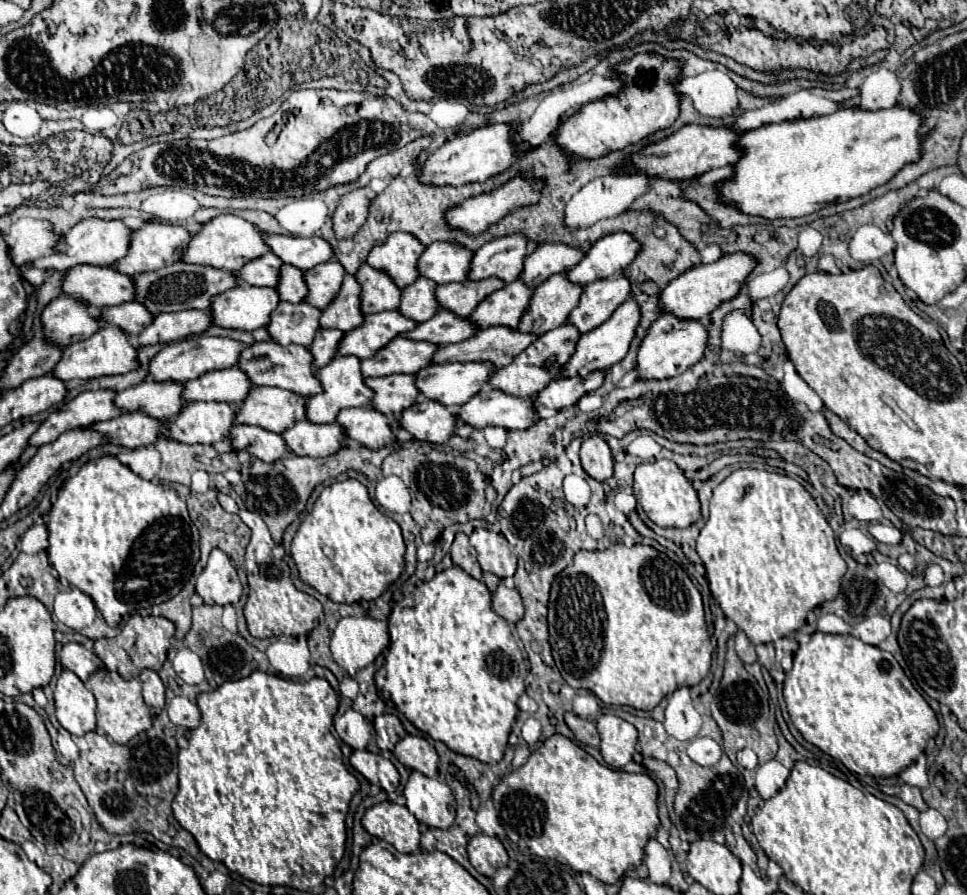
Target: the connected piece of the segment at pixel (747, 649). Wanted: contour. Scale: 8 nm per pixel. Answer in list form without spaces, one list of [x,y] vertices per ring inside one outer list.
[[[737,631],[737,635],[735,635],[735,651],[739,653],[739,659],[743,663],[755,663],[757,661],[755,647],[753,647],[753,643],[747,639],[747,635],[743,631]]]

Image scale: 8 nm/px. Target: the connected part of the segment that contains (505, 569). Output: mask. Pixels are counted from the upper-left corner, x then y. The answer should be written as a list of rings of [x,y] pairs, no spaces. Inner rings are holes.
[[[475,529],[471,533],[471,545],[477,551],[477,559],[483,571],[489,571],[501,579],[515,573],[517,557],[501,533],[489,529]]]

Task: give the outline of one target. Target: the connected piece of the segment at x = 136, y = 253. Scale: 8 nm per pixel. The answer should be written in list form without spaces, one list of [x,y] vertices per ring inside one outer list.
[[[149,221],[145,227],[135,229],[131,233],[129,239],[129,249],[127,255],[121,261],[115,261],[111,265],[111,269],[117,269],[119,273],[125,273],[129,277],[143,273],[143,271],[157,271],[165,265],[171,265],[175,261],[179,261],[183,247],[189,243],[191,233],[179,225],[171,225],[171,223],[159,223],[159,221]]]

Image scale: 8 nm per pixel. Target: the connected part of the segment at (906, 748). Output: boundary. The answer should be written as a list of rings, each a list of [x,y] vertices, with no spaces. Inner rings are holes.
[[[813,633],[793,657],[793,669],[787,673],[783,683],[783,697],[791,723],[799,729],[805,741],[813,743],[833,759],[839,759],[857,775],[897,775],[925,751],[929,739],[939,731],[935,711],[907,679],[895,657],[879,647],[865,645],[853,635]]]

